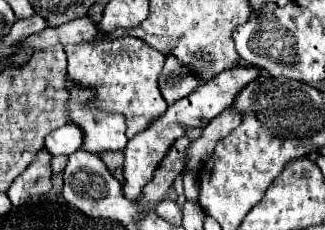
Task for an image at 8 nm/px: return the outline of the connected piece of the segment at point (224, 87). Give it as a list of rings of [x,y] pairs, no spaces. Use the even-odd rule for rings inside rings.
[[[239,64],[239,66],[227,68],[221,74],[217,74],[215,78],[211,78],[211,82],[201,84],[187,98],[181,98],[179,102],[175,102],[173,106],[169,106],[167,112],[159,120],[155,120],[147,130],[135,134],[129,140],[127,148],[125,148],[125,168],[123,168],[123,174],[125,174],[125,186],[123,186],[125,198],[129,198],[129,200],[137,200],[139,198],[143,186],[153,178],[153,172],[157,170],[157,166],[161,164],[161,160],[167,156],[167,150],[175,144],[177,138],[185,136],[187,128],[195,128],[195,126],[203,128],[203,126],[207,126],[207,122],[213,120],[213,116],[221,114],[225,108],[229,108],[233,104],[235,94],[245,84],[253,82],[259,76],[261,76],[261,68],[257,68],[257,66]]]

